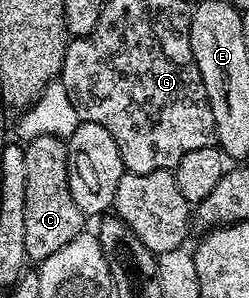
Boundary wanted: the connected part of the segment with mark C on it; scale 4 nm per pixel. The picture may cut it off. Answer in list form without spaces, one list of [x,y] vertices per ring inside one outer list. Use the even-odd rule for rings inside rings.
[[[33,138],[24,146],[26,156],[26,256],[33,263],[45,262],[58,248],[70,244],[85,229],[86,216],[74,204],[68,175],[68,143],[63,138]]]

